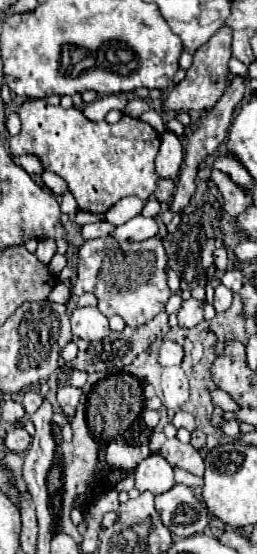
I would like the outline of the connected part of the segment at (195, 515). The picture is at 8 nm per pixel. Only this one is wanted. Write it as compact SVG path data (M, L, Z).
M174 485L156 497L156 511L174 537L190 537L208 527L208 509L186 485Z

